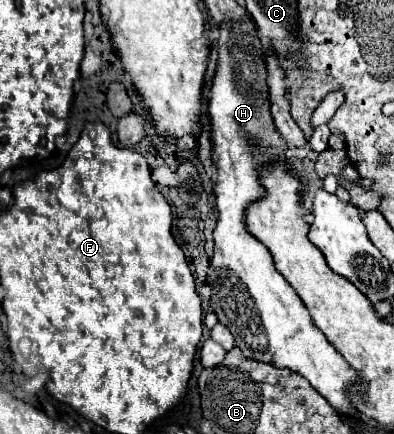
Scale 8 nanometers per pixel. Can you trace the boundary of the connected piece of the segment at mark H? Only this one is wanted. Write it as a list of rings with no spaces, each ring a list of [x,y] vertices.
[[[249,18],[245,24],[235,24],[233,28],[221,28],[217,42],[217,70],[213,76],[213,88],[209,98],[209,116],[211,116],[211,140],[215,152],[217,166],[217,210],[219,222],[215,228],[215,256],[211,258],[211,266],[207,272],[207,284],[211,288],[211,308],[217,314],[219,322],[229,328],[235,338],[235,346],[241,348],[243,356],[273,364],[277,368],[287,368],[305,380],[309,380],[311,388],[315,388],[341,416],[359,418],[359,410],[351,404],[349,390],[359,380],[357,372],[347,364],[347,360],[327,342],[323,332],[315,328],[305,304],[299,300],[297,292],[279,276],[273,266],[271,252],[253,236],[249,236],[243,218],[245,208],[263,196],[263,186],[259,184],[259,166],[267,162],[287,162],[287,144],[277,132],[271,112],[269,112],[269,96],[267,96],[267,70],[263,60],[263,44],[259,40],[255,22]]]

